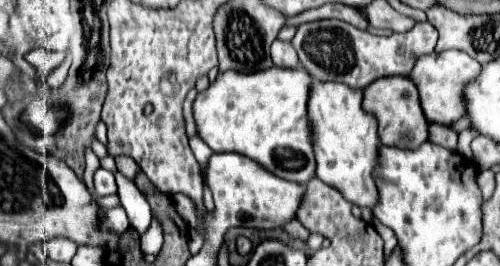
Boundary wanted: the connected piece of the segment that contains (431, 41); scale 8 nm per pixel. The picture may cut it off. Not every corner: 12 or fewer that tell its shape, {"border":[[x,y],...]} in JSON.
{"border":[[342,20],[298,26],[292,46],[320,82],[362,90],[434,52],[426,22],[376,36]]}

